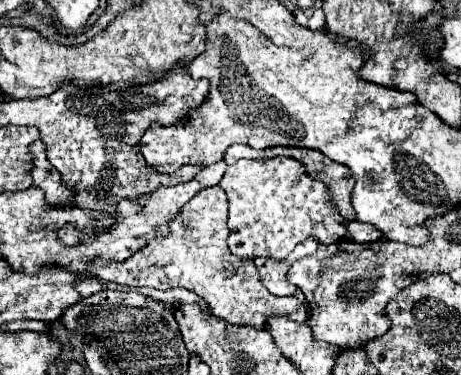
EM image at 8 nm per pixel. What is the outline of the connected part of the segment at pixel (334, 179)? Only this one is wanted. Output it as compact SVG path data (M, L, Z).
M235 144L231 146L227 152L225 152L225 162L233 164L237 162L239 158L273 158L273 156L289 156L289 158L295 158L297 162L301 162L305 166L305 172L311 176L311 178L317 178L321 182L325 182L327 190L329 190L329 198L333 202L333 206L339 210L339 214L347 220L353 220L355 218L355 210L351 206L351 192L353 192L353 172L347 168L347 166L341 166L339 162L333 162L331 158L327 158L325 154L321 154L319 150L309 150L309 148L293 148L293 146L275 146L275 148L265 148L265 150L253 150L251 146L245 146L245 144Z

